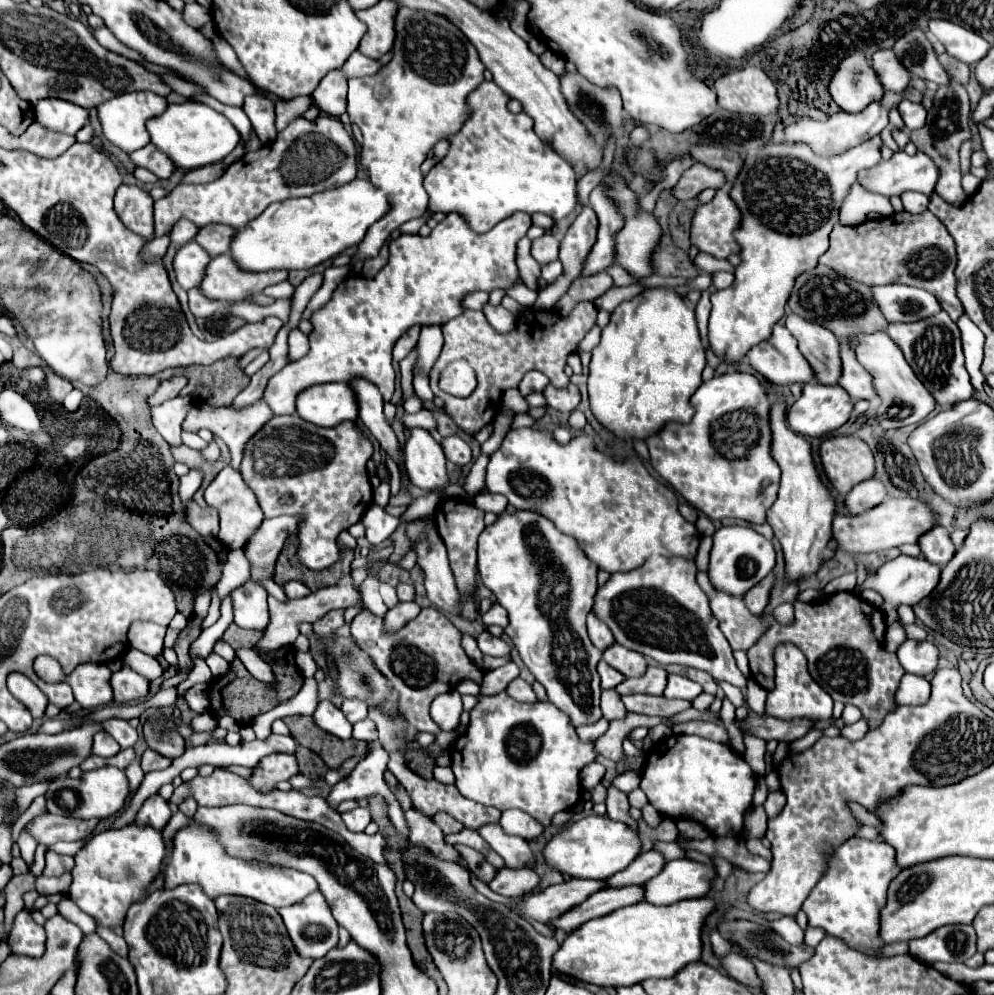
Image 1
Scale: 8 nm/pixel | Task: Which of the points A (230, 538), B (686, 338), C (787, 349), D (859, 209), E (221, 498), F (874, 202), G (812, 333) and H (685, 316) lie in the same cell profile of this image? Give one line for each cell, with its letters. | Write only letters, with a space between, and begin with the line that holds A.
A E
B H
C
D F
G

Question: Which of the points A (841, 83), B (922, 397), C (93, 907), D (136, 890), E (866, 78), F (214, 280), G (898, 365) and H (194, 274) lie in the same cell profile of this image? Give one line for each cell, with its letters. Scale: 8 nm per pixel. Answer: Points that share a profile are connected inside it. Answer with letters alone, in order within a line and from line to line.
A E
B G
C D
F
H

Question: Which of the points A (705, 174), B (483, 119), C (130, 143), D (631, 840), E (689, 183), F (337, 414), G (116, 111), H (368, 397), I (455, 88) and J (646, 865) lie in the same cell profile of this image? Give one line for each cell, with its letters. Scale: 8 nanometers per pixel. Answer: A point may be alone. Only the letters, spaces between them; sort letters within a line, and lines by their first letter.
A E
B
C G
D
F
H
I
J

